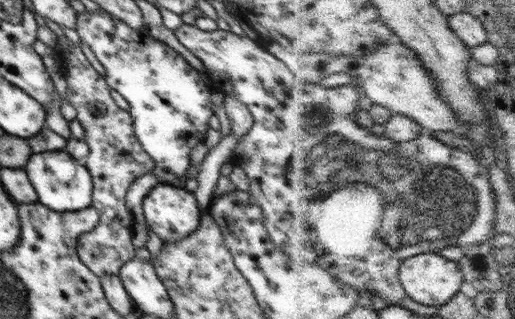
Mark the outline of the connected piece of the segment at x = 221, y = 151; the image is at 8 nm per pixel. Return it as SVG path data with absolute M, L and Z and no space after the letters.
M233 133L224 136L218 145L207 153L199 165L199 172L196 178L198 188L193 194L200 211L204 215L214 200L213 193L214 189L216 189L216 182L221 176L220 167L233 155L233 149L237 143L238 139Z

